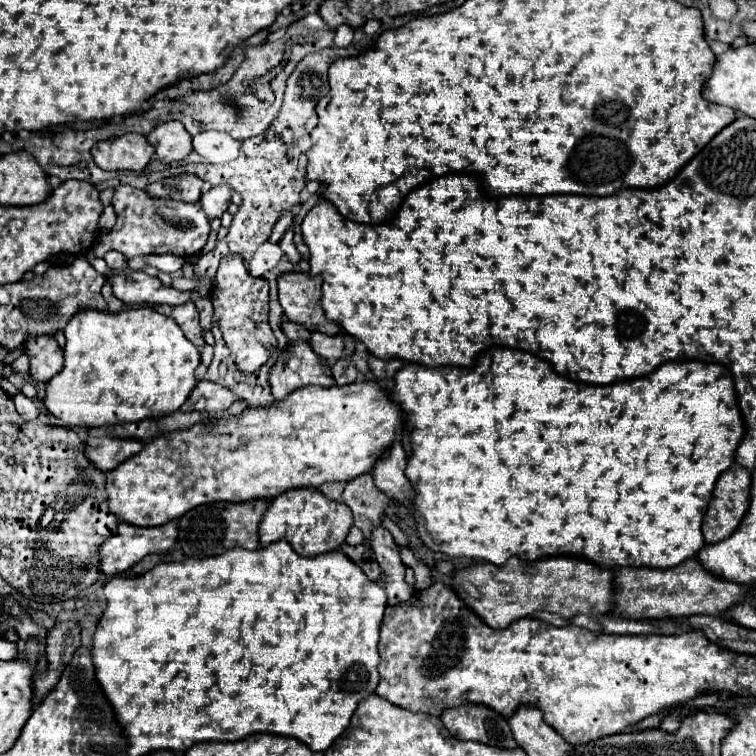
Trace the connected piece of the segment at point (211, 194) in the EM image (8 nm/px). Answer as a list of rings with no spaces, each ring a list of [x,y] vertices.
[[[221,185],[221,187],[213,187],[209,191],[205,191],[199,199],[199,207],[205,211],[205,215],[209,219],[215,219],[215,217],[221,217],[223,211],[227,211],[231,203],[231,189]]]

